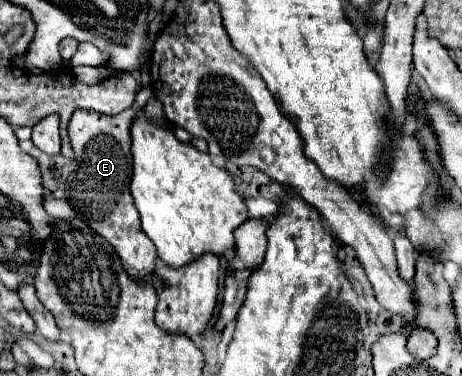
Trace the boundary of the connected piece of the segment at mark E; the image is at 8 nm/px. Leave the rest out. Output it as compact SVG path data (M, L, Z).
M144 86L138 92L138 100L132 108L118 116L104 116L98 112L74 112L68 134L76 152L76 168L66 182L66 198L78 212L78 216L100 236L104 236L118 252L124 270L134 280L144 280L154 272L156 250L150 238L140 228L138 210L130 194L132 178L132 152L130 152L130 126L138 116L140 108L152 96L152 88Z

